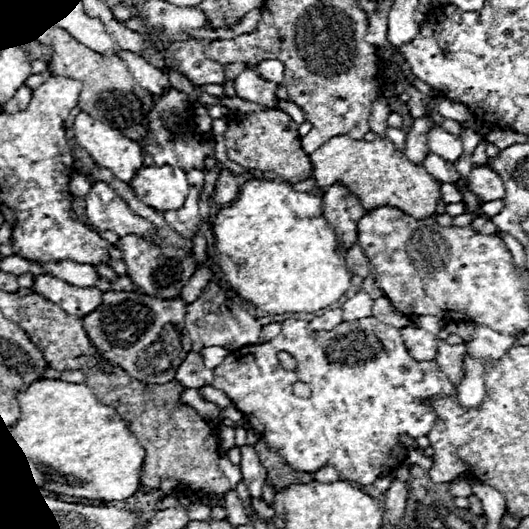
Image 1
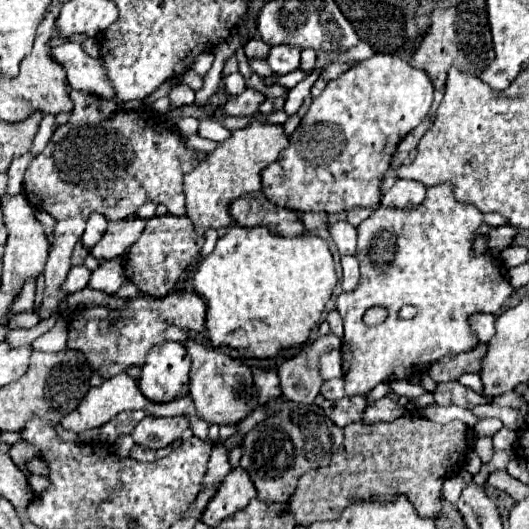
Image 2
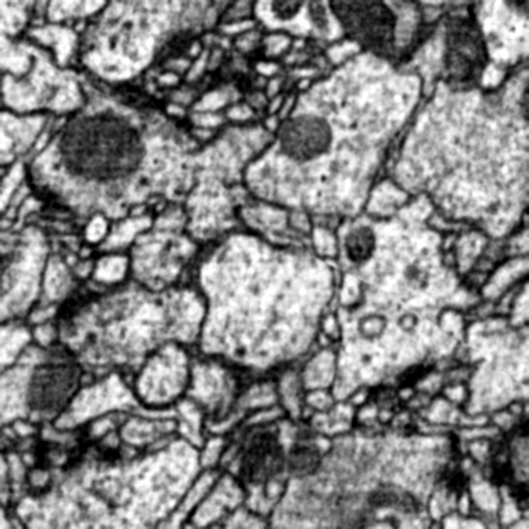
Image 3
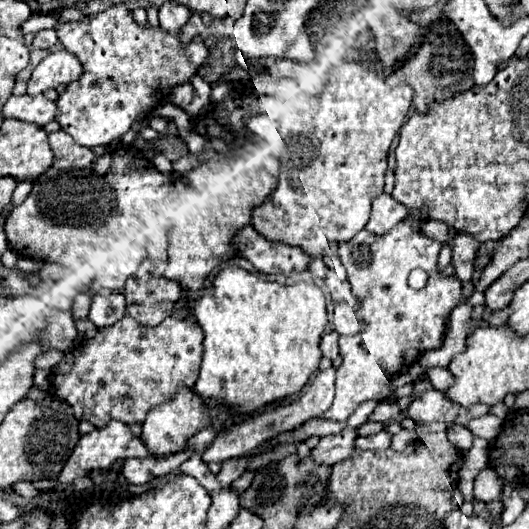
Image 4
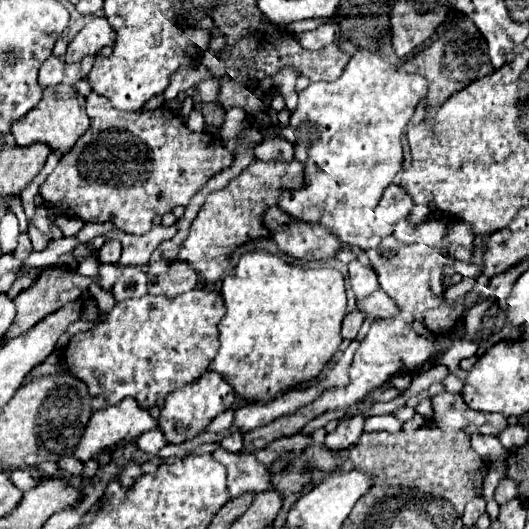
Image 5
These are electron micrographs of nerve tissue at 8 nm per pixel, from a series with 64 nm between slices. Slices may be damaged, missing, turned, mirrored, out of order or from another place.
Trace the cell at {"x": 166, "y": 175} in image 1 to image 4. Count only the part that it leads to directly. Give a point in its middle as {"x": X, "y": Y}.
{"x": 165, "y": 430}

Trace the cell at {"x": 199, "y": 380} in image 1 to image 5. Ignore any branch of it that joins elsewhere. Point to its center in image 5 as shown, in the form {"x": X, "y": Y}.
{"x": 349, "y": 431}

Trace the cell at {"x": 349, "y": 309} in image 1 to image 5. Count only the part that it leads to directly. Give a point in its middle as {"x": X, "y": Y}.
{"x": 365, "y": 280}

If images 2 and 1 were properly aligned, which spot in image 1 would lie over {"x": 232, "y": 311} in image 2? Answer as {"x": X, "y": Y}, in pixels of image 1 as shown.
{"x": 240, "y": 231}

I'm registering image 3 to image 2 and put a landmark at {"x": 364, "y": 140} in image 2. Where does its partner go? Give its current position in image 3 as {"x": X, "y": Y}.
{"x": 349, "y": 137}

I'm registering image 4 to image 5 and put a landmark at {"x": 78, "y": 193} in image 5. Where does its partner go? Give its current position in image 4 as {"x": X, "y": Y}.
{"x": 44, "y": 232}

